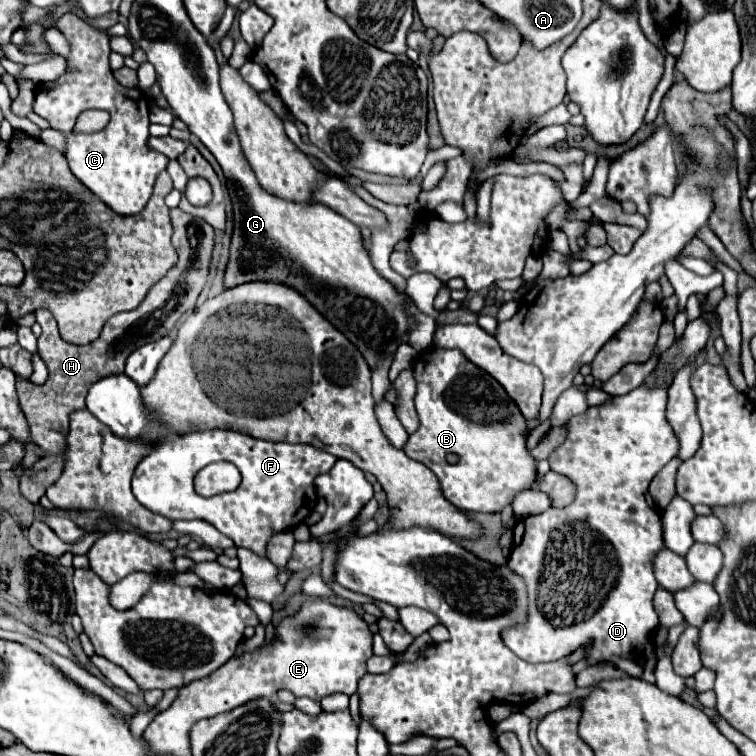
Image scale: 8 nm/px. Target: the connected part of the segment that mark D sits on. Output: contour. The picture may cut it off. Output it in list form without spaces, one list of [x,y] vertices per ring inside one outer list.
[[[640,386],[640,388],[632,390],[626,396],[612,398],[604,406],[588,408],[584,414],[578,414],[578,416],[570,418],[570,422],[568,422],[568,434],[566,434],[564,444],[560,444],[548,456],[550,470],[554,470],[558,474],[564,474],[568,480],[574,482],[574,486],[576,486],[576,498],[566,508],[548,508],[546,512],[542,512],[538,516],[522,518],[516,524],[516,528],[514,528],[516,530],[516,538],[514,538],[514,548],[512,548],[510,558],[508,558],[508,568],[512,568],[512,572],[520,574],[520,578],[526,584],[526,590],[528,590],[528,616],[526,616],[526,622],[524,624],[516,624],[516,626],[504,628],[502,640],[504,640],[504,644],[518,658],[522,658],[526,662],[554,662],[554,660],[560,660],[564,656],[574,654],[578,648],[586,648],[588,666],[608,664],[608,666],[614,666],[614,668],[626,672],[628,676],[636,676],[636,678],[642,678],[642,680],[646,680],[650,684],[656,684],[654,670],[656,670],[656,664],[658,664],[658,656],[656,656],[654,644],[650,642],[650,636],[654,634],[654,630],[658,626],[658,616],[656,616],[656,612],[652,608],[652,598],[654,598],[654,592],[658,588],[658,582],[654,578],[650,560],[652,560],[652,556],[660,548],[664,548],[664,544],[662,544],[662,522],[660,522],[660,516],[658,516],[658,512],[654,508],[652,496],[648,494],[648,488],[654,476],[678,454],[676,436],[674,436],[670,424],[666,422],[666,400],[668,400],[668,386],[662,386],[662,388],[656,388],[656,390],[648,390],[648,388]]]

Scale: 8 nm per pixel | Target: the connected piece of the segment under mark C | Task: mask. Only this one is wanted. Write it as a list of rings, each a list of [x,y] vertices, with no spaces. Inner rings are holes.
[[[66,12],[54,24],[68,40],[70,54],[66,58],[66,72],[52,82],[39,84],[34,100],[34,112],[50,122],[50,128],[66,136],[66,160],[72,174],[84,182],[104,204],[114,212],[132,216],[138,214],[148,198],[158,176],[168,166],[168,158],[148,146],[148,96],[138,88],[120,86],[108,66],[110,36],[82,22],[72,12]],[[84,110],[106,110],[110,122],[104,130],[94,134],[74,134],[76,118]]]

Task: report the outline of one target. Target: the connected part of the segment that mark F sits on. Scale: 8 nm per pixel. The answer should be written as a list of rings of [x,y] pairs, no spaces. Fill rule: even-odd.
[[[202,430],[190,434],[166,434],[152,454],[146,456],[132,478],[132,492],[148,510],[170,520],[204,520],[210,522],[224,536],[232,538],[236,546],[244,546],[260,556],[266,556],[266,544],[272,534],[292,530],[316,506],[314,478],[332,468],[336,458],[310,444],[264,442],[234,430]],[[226,460],[232,462],[240,474],[242,484],[236,492],[202,498],[194,492],[194,476],[206,464]]]

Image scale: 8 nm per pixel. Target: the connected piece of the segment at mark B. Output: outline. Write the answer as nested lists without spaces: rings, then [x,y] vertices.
[[[436,346],[420,352],[412,370],[416,376],[414,406],[420,418],[420,428],[408,438],[404,452],[408,458],[422,462],[436,474],[442,496],[450,504],[466,512],[500,512],[518,492],[538,486],[536,460],[526,450],[524,416],[488,372],[472,364],[460,350],[444,350]]]

